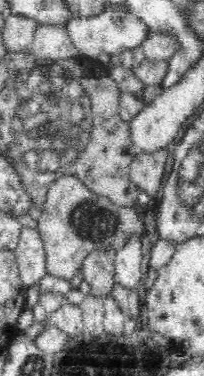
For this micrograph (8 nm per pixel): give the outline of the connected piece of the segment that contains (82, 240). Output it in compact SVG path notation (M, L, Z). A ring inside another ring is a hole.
M55 165L54 173L55 180L47 186L37 229L45 252L44 275L69 281L81 272L83 261L94 248L111 244L119 249L124 246L128 234L143 233L143 220L138 217L134 207L121 207L107 196L94 194L82 183L82 179L68 172L65 167Z

